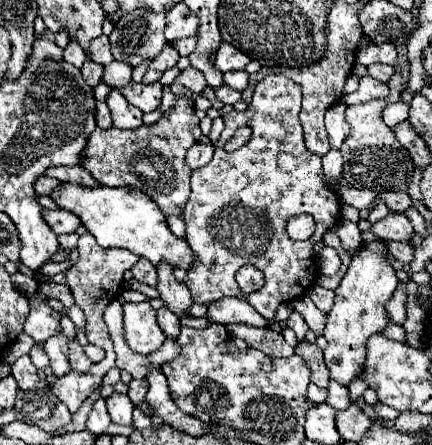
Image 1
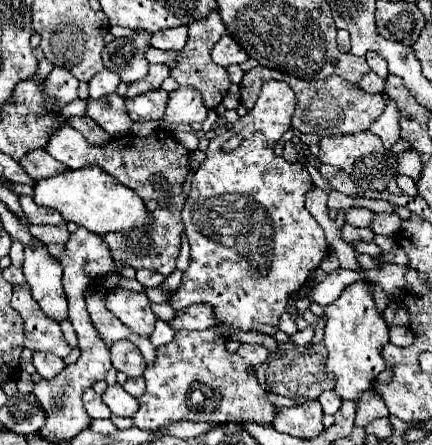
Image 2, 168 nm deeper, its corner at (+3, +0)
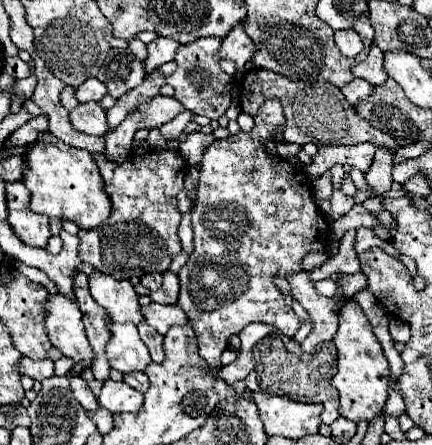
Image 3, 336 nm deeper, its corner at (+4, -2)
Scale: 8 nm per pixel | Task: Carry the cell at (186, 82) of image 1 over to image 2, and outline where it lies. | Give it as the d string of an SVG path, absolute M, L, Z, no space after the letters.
M178 86L174 92L170 92L164 120L168 124L174 124L174 122L186 122L186 124L198 122L200 124L206 120L206 112L208 110L204 108L204 100L198 88Z

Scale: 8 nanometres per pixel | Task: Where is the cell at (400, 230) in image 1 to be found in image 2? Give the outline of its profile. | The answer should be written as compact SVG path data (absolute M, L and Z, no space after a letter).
M376 214L370 228L374 230L374 234L394 236L402 228L402 220L398 218L398 214Z

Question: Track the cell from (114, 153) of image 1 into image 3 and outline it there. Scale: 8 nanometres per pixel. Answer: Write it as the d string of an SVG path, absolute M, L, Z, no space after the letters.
M149 150L145 156L131 154L123 164L109 162L103 154L93 154L105 192L111 198L111 214L103 226L95 230L79 230L79 258L103 274L111 274L119 280L129 280L133 276L143 276L147 272L165 272L169 270L171 260L181 252L181 242L177 236L181 214L177 210L177 194L183 188L187 174L187 162L177 150Z

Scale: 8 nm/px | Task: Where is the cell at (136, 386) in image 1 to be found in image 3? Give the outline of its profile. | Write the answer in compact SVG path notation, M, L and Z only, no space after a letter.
M129 372L129 374L123 376L123 382L129 384L131 388L143 392L143 394L145 394L147 388L149 388L149 378L147 378L145 372Z

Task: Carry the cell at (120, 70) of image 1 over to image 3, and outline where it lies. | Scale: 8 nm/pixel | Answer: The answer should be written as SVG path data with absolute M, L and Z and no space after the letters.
M87 78L87 82L83 82L77 90L75 90L75 98L83 104L83 102L91 102L91 100L101 100L107 94L107 88L103 86L103 82L99 82L97 78Z

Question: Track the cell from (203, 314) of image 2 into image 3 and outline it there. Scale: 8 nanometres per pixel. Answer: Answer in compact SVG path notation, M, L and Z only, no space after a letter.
M151 302L149 306L141 306L141 314L145 322L159 334L165 334L175 324L187 324L187 316L179 306L165 306Z

